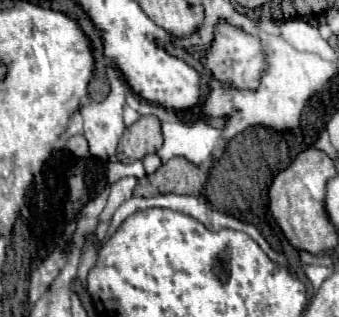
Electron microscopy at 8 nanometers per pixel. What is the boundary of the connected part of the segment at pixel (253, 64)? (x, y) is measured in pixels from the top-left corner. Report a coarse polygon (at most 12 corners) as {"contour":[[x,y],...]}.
{"contour":[[227,22],[207,66],[229,86],[259,86],[263,44]]}

